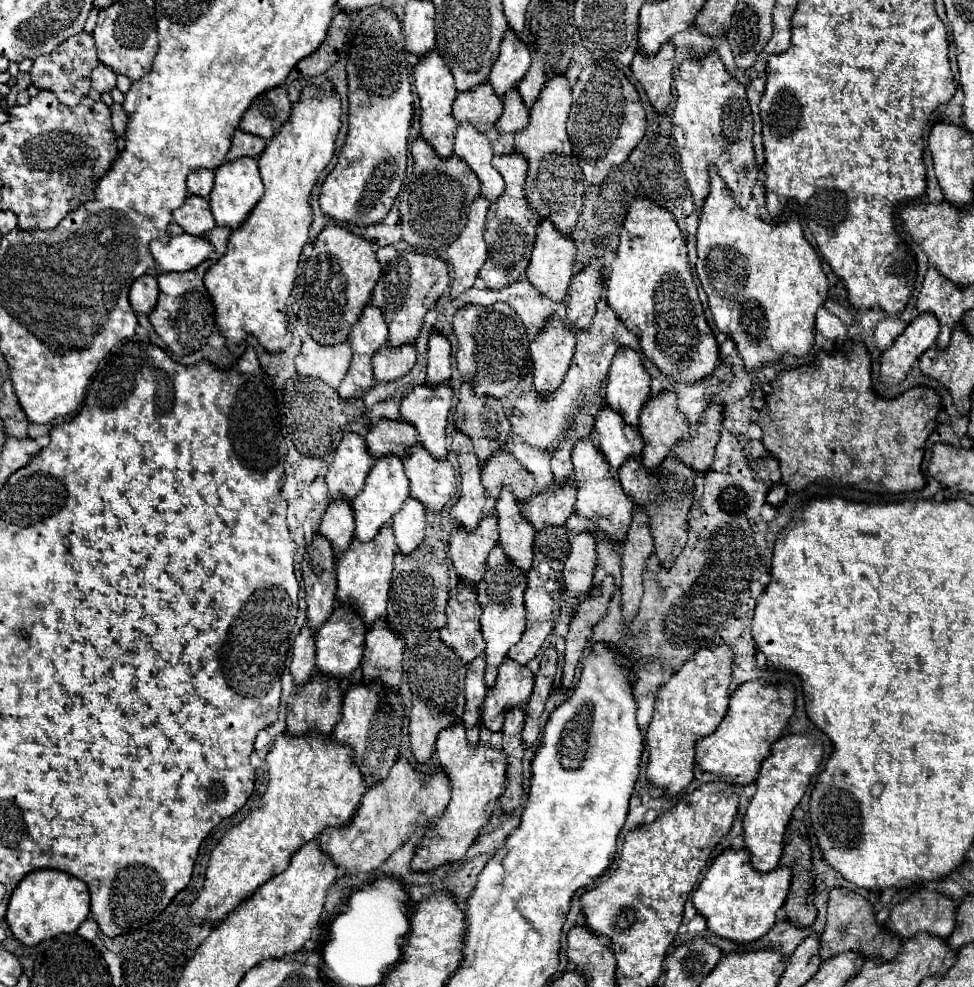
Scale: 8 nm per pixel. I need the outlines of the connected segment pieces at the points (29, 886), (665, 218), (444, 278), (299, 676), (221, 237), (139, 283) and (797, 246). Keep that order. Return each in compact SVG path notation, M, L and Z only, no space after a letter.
M34 870L26 874L14 888L6 912L6 922L12 934L28 944L36 946L42 940L54 938L64 932L74 932L90 916L90 892L88 886L72 874L60 870Z
M648 198L632 200L626 220L624 232L618 236L618 252L610 268L610 278L606 282L606 302L616 312L616 316L626 324L630 332L634 332L640 340L644 356L670 380L674 382L700 382L714 374L718 364L718 346L714 334L706 322L698 290L692 278L692 270L686 258L686 242L684 236L666 208L658 206Z
M394 246L378 248L376 256L380 262L382 274L372 292L370 306L380 308L384 314L384 320L388 324L388 344L392 348L400 348L404 344L412 344L418 338L424 326L426 312L449 288L448 265L440 258L418 254L418 252L400 252Z
M302 628L294 640L292 664L290 664L290 674L298 688L302 688L312 678L312 672L316 668L314 654L316 654L314 652L314 632L310 628Z
M216 226L216 228L212 228L212 230L208 232L208 240L216 246L216 252L214 252L212 260L216 260L216 258L220 258L220 256L224 254L228 236L230 236L230 228L228 228L228 226Z
M154 274L140 276L130 288L130 304L136 312L150 314L158 300L158 282Z
M710 170L710 194L700 212L698 224L698 262L696 274L710 302L710 312L716 328L736 342L736 348L744 360L748 372L760 366L772 366L784 354L802 358L814 344L814 320L818 308L822 308L828 294L828 280L822 270L816 250L802 234L800 220L790 220L770 226L762 218L738 208L716 170Z

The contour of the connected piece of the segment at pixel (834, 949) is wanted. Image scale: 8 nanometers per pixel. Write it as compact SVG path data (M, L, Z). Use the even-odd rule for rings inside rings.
M834 888L828 894L828 922L820 938L820 960L828 960L832 956L838 956L840 952L860 952L864 958L876 956L882 960L892 960L898 954L900 938L888 934L886 928L880 928L876 924L876 918L872 914L872 906L862 896L844 890Z

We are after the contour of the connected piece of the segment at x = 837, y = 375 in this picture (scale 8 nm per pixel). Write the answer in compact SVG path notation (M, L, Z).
M854 344L848 356L842 352L818 352L816 362L794 370L782 370L772 382L772 394L766 396L766 408L760 412L758 426L764 430L764 448L780 462L780 482L788 486L788 490L800 492L812 482L856 486L858 490L872 494L900 494L924 488L926 480L920 464L926 440L936 428L940 398L934 390L922 386L916 386L894 400L878 398L872 390L870 366L864 364L864 358L870 360L864 344Z

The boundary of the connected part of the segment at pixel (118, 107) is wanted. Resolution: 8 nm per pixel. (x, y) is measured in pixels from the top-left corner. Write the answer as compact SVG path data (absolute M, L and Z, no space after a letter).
M114 102L110 106L110 112L112 112L112 126L114 126L114 132L124 136L124 128L126 128L126 112L122 110L122 104Z

